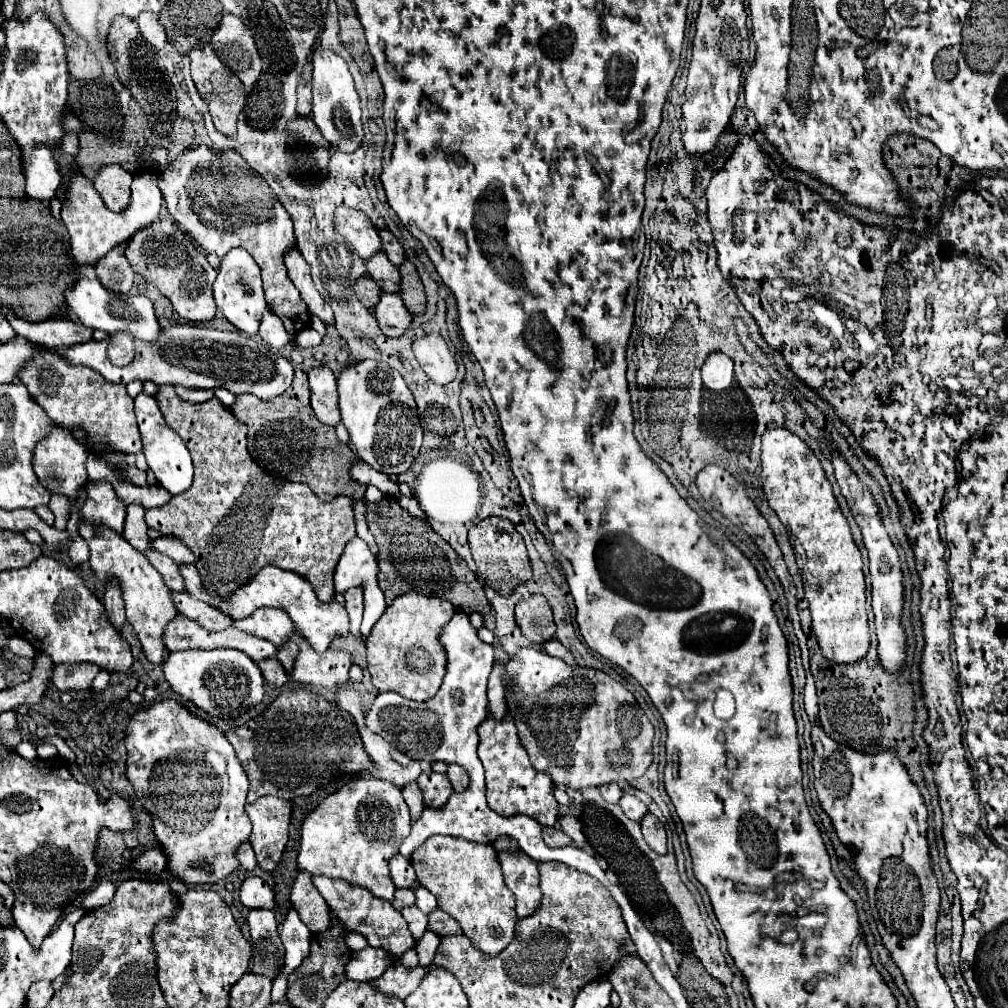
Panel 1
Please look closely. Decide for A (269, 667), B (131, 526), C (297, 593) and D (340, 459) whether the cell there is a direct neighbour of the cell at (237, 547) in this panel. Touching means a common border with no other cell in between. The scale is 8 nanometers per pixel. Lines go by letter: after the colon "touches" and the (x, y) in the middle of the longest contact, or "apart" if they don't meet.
A: apart
B: touches (144, 520)
C: touches (255, 575)
D: touches (277, 477)

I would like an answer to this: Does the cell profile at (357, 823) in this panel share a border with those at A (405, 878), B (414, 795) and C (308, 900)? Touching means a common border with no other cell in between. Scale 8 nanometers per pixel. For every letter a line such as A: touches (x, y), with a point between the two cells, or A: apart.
A: touches (390, 872)
B: touches (406, 804)
C: touches (307, 871)

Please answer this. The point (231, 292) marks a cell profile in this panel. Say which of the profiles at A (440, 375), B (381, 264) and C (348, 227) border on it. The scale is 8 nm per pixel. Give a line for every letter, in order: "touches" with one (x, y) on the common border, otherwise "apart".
A: apart
B: apart
C: apart

